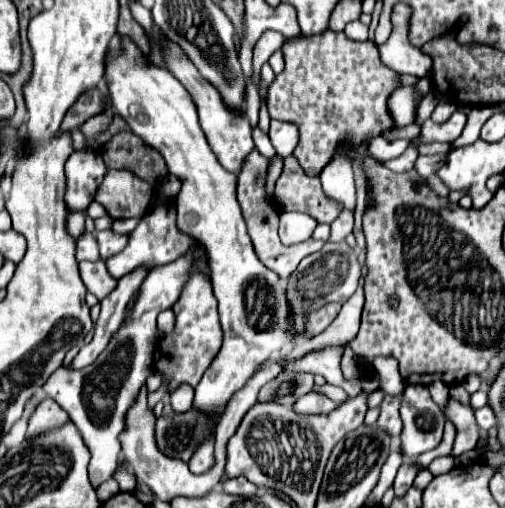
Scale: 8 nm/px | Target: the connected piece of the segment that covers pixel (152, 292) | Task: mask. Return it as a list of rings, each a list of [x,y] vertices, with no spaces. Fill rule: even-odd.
[[[195,241],[195,245],[191,245],[191,249],[177,261],[151,269],[143,285],[139,287],[139,297],[133,307],[131,319],[119,327],[119,331],[113,335],[107,349],[97,357],[97,361],[83,369],[59,367],[43,385],[45,395],[55,399],[69,413],[91,453],[89,479],[93,487],[101,485],[117,469],[117,459],[121,455],[121,443],[117,437],[125,427],[123,415],[127,413],[141,385],[153,371],[153,349],[157,347],[155,319],[161,311],[177,303],[177,297],[181,297],[181,289],[185,287],[185,281],[189,281],[191,271],[199,271],[209,279],[207,259],[209,257],[205,253],[205,247],[201,245],[201,241]]]

